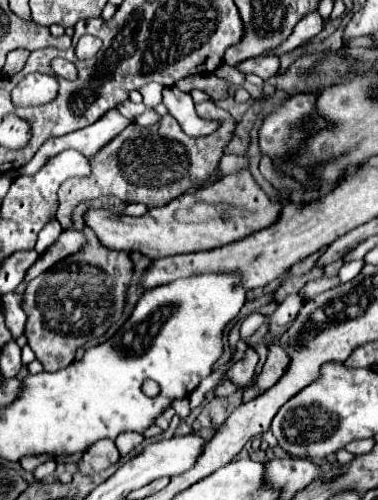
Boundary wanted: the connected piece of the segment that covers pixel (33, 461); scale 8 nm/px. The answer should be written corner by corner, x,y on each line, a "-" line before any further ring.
43,454
38,456
26,456
20,460
20,464
25,471
33,472
36,467
44,462
53,459
49,454

